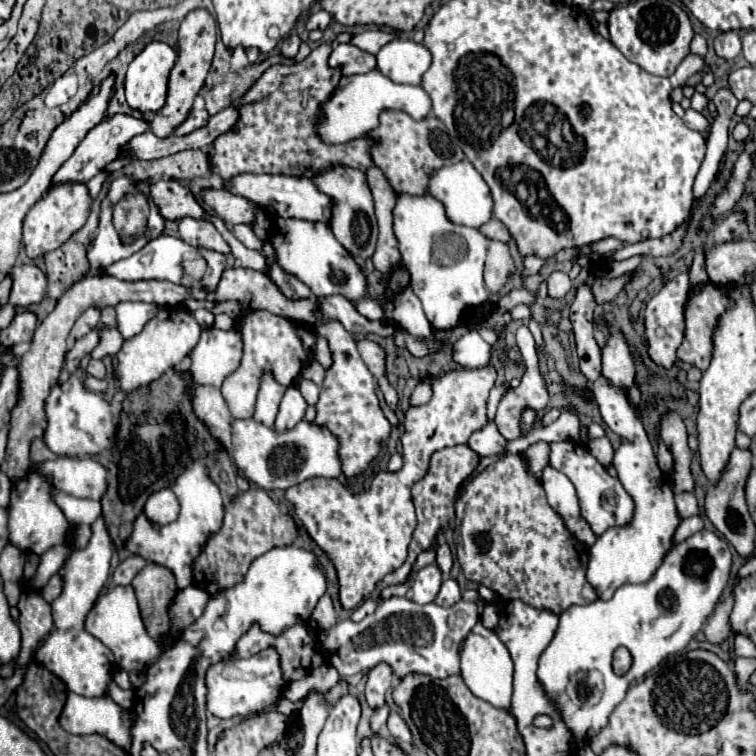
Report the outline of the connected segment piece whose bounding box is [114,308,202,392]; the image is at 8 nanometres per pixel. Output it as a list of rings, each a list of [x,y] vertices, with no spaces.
[[[160,308],[160,312],[142,328],[138,336],[124,340],[120,352],[116,354],[116,386],[124,392],[132,392],[140,386],[148,386],[150,382],[158,380],[170,366],[180,364],[180,360],[192,352],[200,338],[200,326],[190,312],[184,308]]]

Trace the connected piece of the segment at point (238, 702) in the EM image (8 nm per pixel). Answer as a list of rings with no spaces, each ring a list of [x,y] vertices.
[[[266,648],[248,660],[234,660],[234,662],[222,660],[210,666],[206,674],[206,686],[208,686],[208,712],[220,718],[232,718],[256,714],[262,708],[274,704],[282,696],[286,682],[282,676],[278,652],[274,648]]]

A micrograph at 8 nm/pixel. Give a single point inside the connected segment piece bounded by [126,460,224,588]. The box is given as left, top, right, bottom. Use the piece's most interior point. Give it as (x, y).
(176, 546)

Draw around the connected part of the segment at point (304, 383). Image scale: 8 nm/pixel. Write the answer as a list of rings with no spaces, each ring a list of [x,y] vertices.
[[[298,380],[298,390],[302,392],[302,396],[304,396],[304,400],[310,404],[310,406],[314,406],[316,402],[318,402],[318,394],[320,394],[320,388],[314,384],[314,382],[310,382],[310,380]]]

